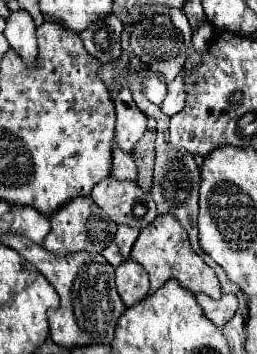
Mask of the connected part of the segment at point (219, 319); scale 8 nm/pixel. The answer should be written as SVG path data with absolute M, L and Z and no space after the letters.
M198 293L196 299L198 299L198 305L204 309L206 317L216 327L224 327L238 309L238 299L232 293L224 293L220 299L212 299L212 297L206 297L204 293Z

